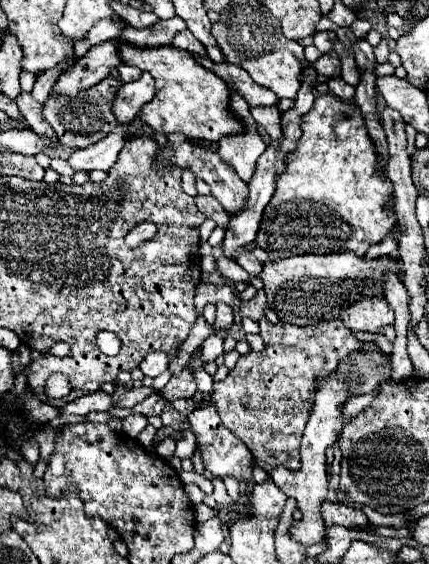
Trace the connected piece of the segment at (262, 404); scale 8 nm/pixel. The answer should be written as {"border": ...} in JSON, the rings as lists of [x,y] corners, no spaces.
{"border":[[[265,317],[259,321],[261,339],[265,341],[265,349],[255,353],[247,353],[239,357],[235,369],[227,375],[227,379],[213,383],[211,401],[217,407],[217,413],[225,427],[233,431],[253,453],[255,461],[271,473],[273,467],[285,465],[289,469],[299,469],[299,443],[301,431],[305,429],[305,419],[309,419],[309,403],[313,403],[313,391],[317,387],[317,379],[329,375],[343,355],[351,355],[351,349],[361,349],[365,343],[357,341],[355,335],[345,327],[341,319],[321,321],[319,325],[297,327],[285,321],[271,323]]]}

